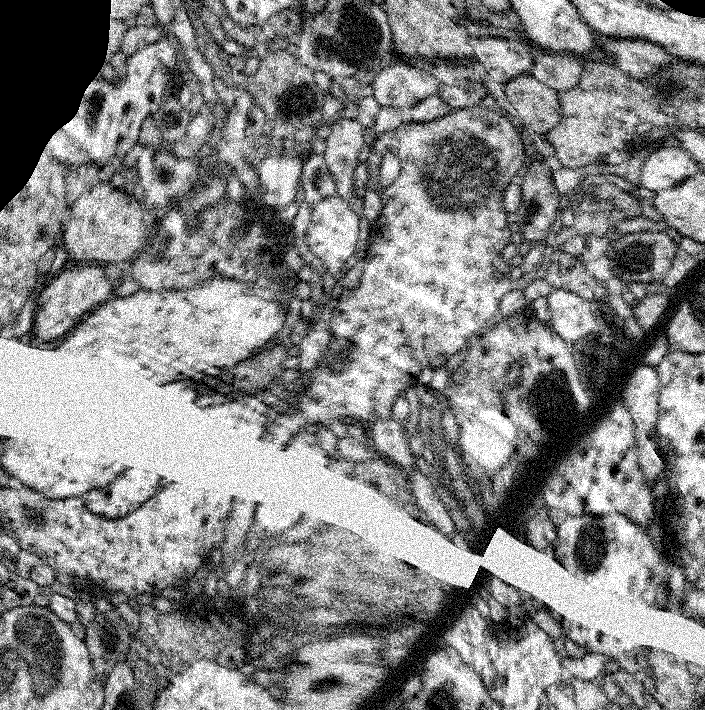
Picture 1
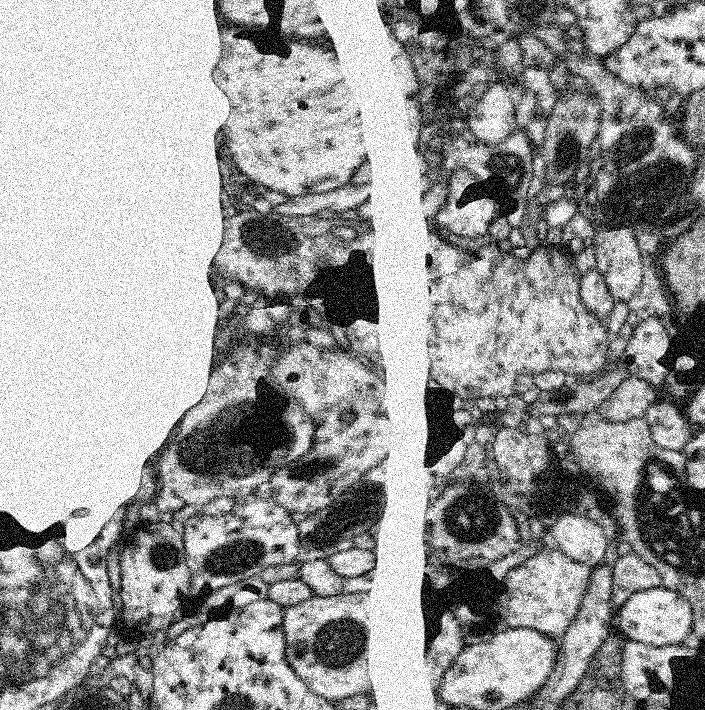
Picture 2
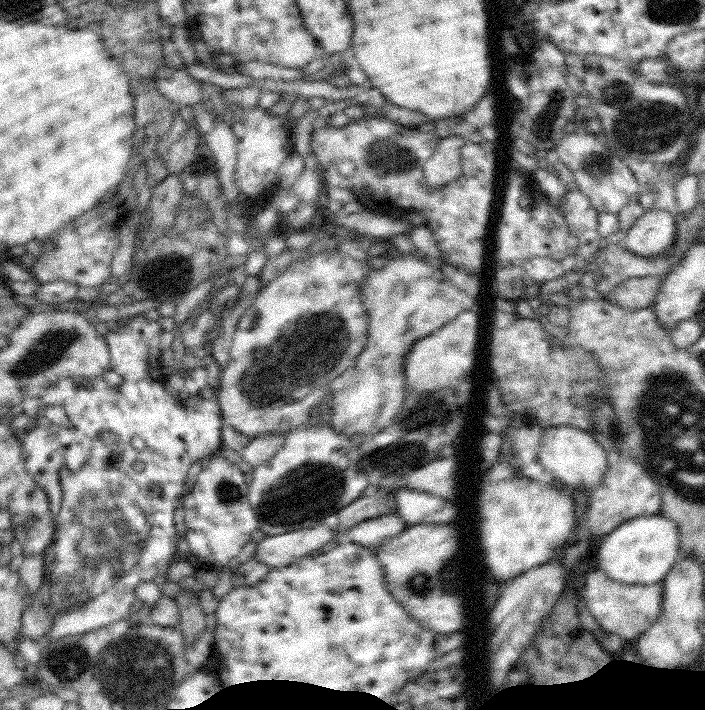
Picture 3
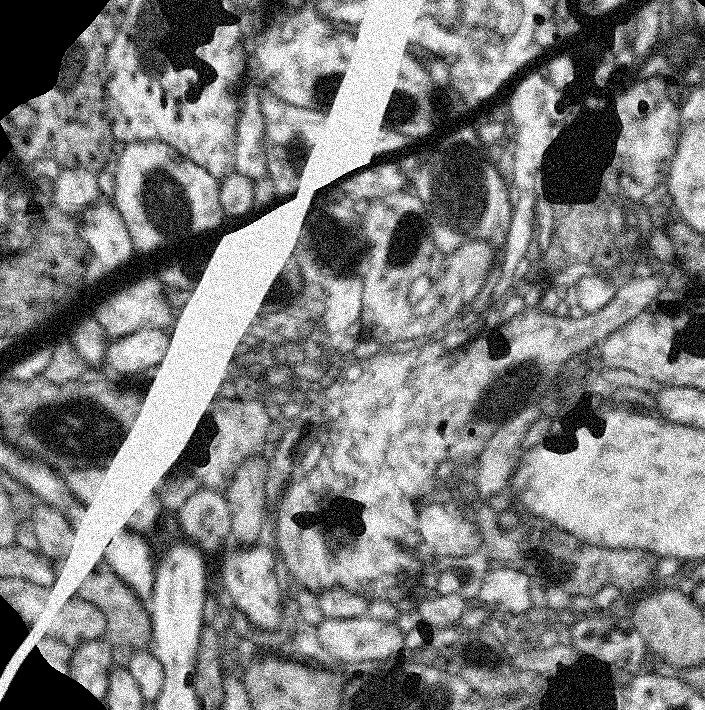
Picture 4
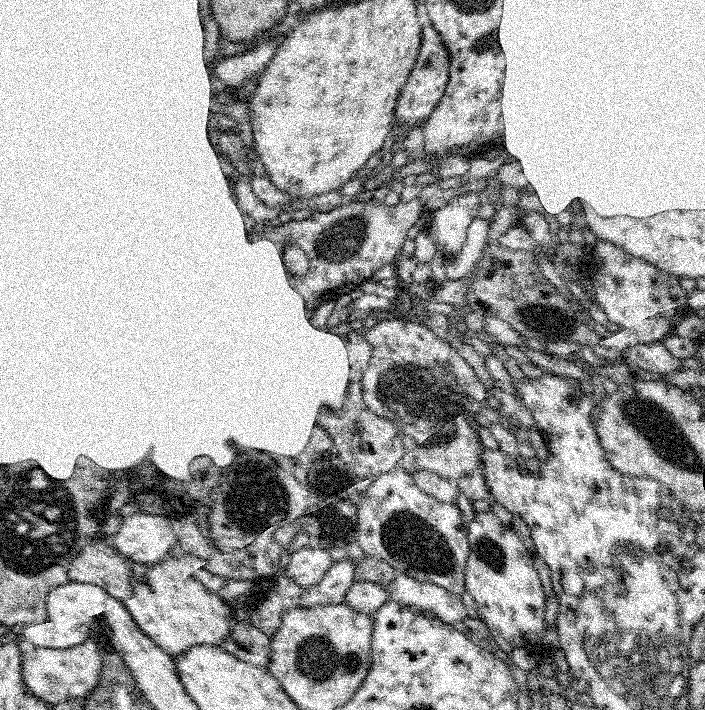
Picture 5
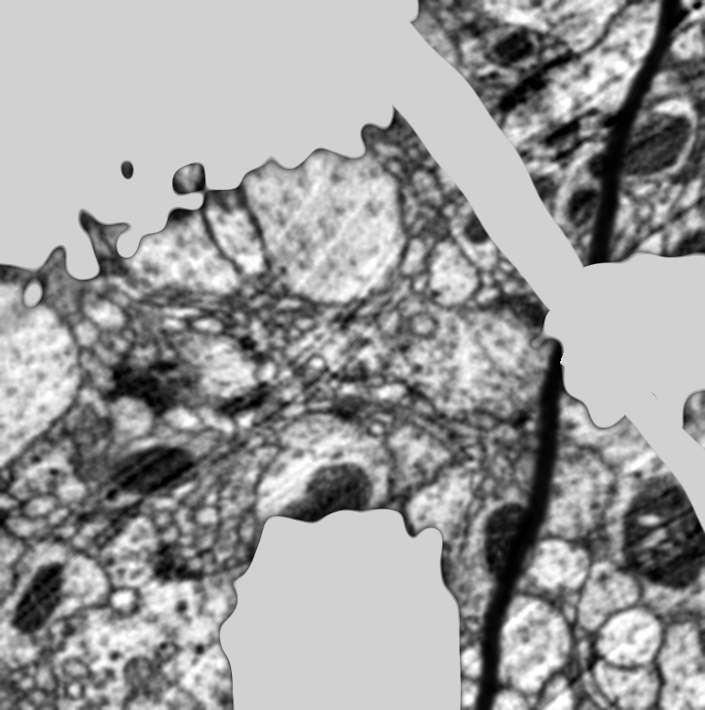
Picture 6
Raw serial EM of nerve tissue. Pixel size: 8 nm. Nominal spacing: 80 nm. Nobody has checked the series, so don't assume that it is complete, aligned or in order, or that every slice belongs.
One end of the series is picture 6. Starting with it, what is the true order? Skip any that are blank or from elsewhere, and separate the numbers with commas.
6, 3, 5, 2, 4, 1

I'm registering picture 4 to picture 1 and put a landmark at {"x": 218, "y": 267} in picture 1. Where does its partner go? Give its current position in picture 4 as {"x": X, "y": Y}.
{"x": 592, "y": 544}

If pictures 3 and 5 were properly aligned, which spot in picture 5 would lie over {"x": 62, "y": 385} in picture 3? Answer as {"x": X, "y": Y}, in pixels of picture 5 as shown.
{"x": 667, "y": 490}

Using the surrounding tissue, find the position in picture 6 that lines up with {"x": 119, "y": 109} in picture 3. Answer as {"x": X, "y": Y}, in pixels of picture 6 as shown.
{"x": 59, "y": 346}

